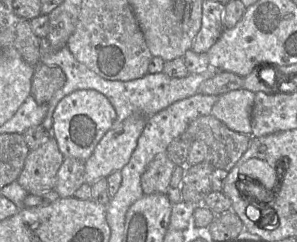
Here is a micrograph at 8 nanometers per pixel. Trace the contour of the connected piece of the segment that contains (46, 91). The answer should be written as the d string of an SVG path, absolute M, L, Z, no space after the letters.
M39 63L34 68L31 95L38 104L48 103L53 94L64 86L66 76L58 66Z

